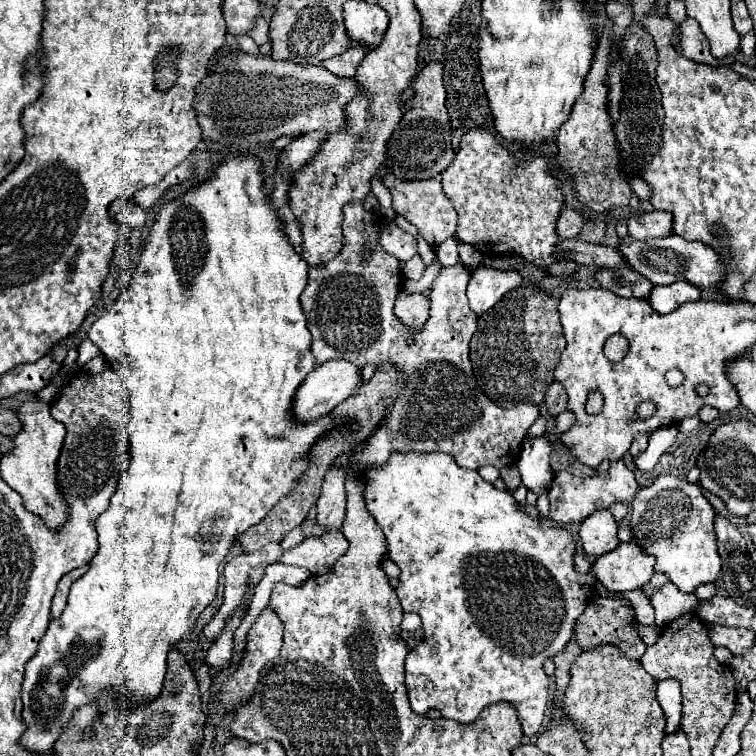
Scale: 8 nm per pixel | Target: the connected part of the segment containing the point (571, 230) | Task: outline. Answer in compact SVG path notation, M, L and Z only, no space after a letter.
M565 208L555 222L555 230L557 230L557 236L561 236L561 238L575 238L581 232L583 224L585 224L583 212Z

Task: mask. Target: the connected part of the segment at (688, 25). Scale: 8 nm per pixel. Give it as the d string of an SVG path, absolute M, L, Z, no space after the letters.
M687 18L683 24L679 24L681 40L677 42L677 48L681 54L697 64L709 64L709 66L727 66L735 62L735 56L727 56L723 60L711 56L709 42L705 36L701 36L701 28L697 28L697 22L693 18Z

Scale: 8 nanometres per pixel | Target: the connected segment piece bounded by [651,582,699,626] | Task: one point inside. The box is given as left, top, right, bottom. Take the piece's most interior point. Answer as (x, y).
(669, 603)

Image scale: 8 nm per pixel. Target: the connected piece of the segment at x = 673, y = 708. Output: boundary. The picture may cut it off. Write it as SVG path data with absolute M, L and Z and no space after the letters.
M669 678L659 682L657 700L667 716L667 734L671 734L673 730L679 728L679 718L681 718L681 690L677 680Z

